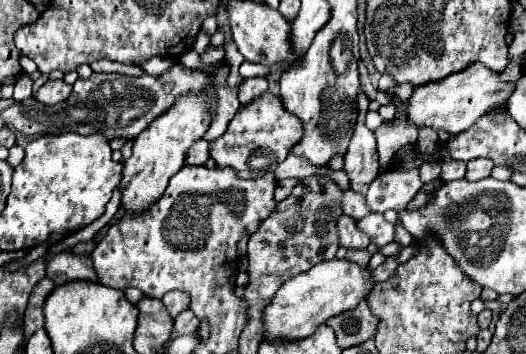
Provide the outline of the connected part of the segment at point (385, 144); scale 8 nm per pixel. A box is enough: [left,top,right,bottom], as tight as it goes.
[374,118,418,166]

